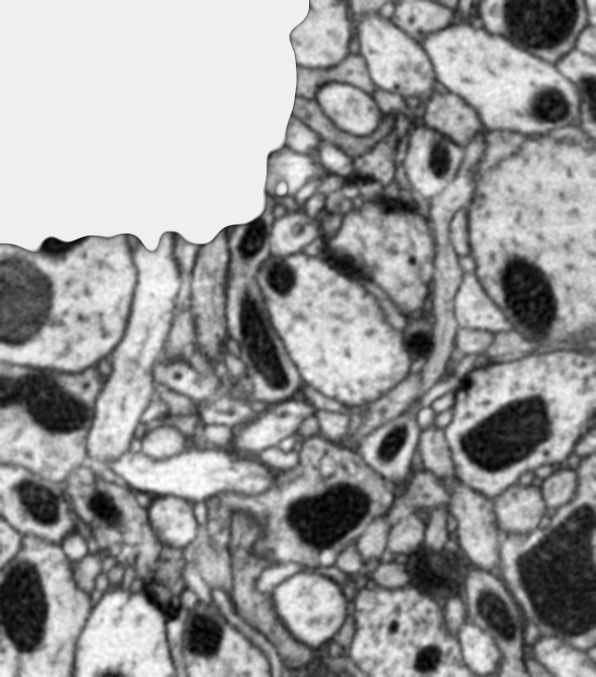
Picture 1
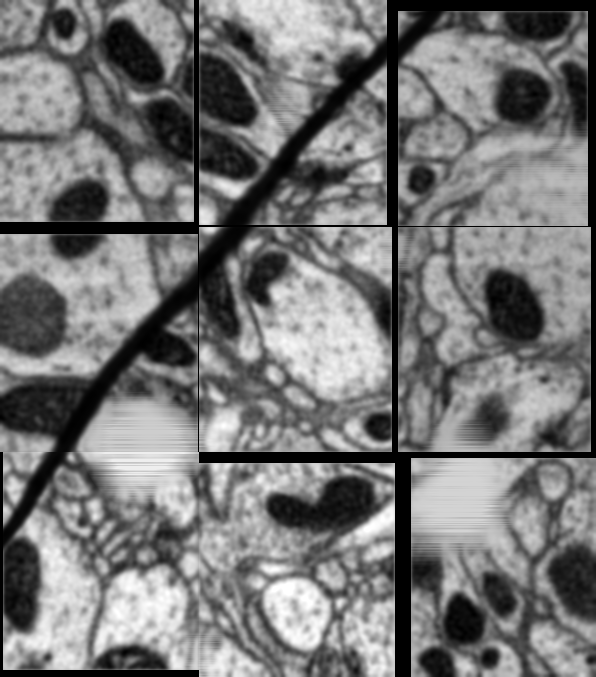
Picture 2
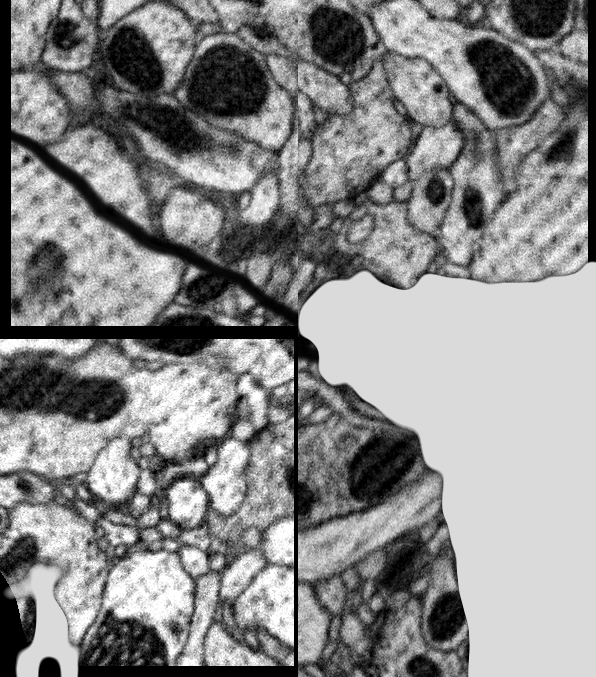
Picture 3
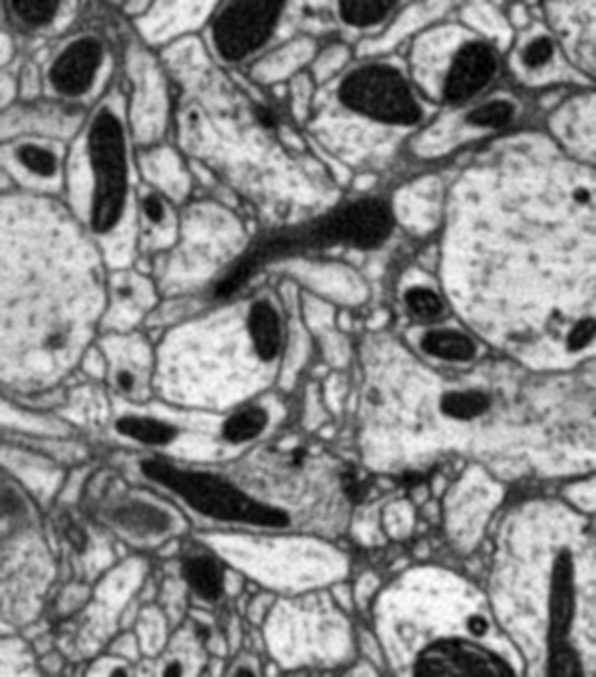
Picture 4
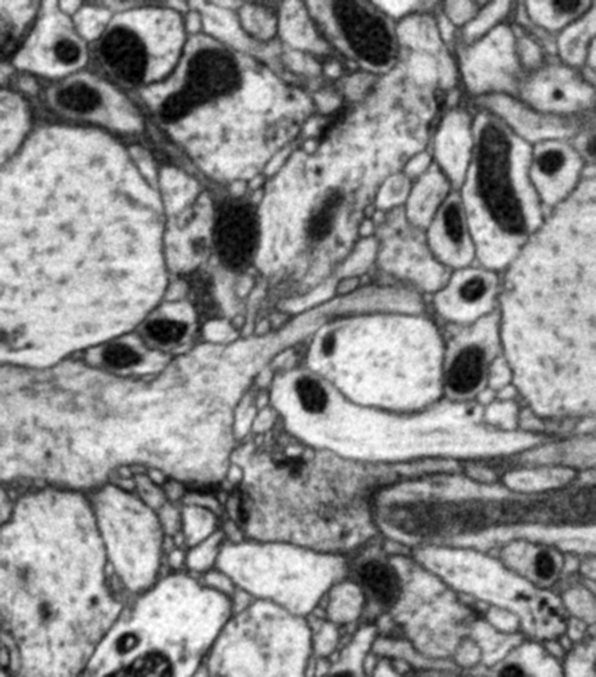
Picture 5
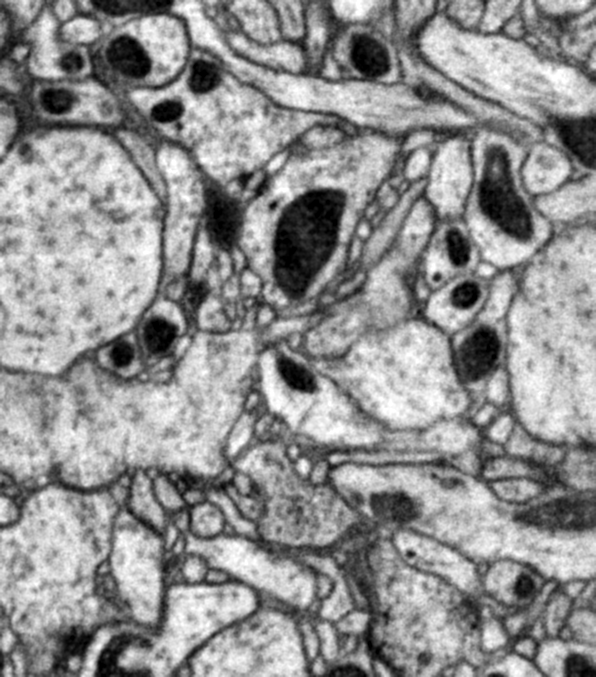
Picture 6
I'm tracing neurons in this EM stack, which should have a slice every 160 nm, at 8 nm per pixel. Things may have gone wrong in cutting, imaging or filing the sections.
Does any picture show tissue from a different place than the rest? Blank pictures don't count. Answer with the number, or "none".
none

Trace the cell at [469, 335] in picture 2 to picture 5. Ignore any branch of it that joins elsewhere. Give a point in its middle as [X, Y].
[471, 293]

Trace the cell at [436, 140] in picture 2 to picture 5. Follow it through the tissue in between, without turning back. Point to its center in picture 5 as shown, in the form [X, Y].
[423, 201]

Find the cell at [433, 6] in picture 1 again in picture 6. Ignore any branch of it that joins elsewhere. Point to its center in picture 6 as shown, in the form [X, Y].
[466, 10]

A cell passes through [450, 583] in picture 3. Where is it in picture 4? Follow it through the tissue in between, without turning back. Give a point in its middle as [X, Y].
[151, 627]

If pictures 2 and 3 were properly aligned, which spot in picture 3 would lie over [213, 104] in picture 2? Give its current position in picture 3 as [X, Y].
[227, 100]

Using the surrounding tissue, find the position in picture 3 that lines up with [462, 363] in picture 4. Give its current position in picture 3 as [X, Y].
[136, 356]

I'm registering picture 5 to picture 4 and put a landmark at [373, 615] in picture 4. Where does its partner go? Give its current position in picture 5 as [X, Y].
[211, 620]

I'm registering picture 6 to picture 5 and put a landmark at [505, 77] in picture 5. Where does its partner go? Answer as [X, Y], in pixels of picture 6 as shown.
[504, 82]

